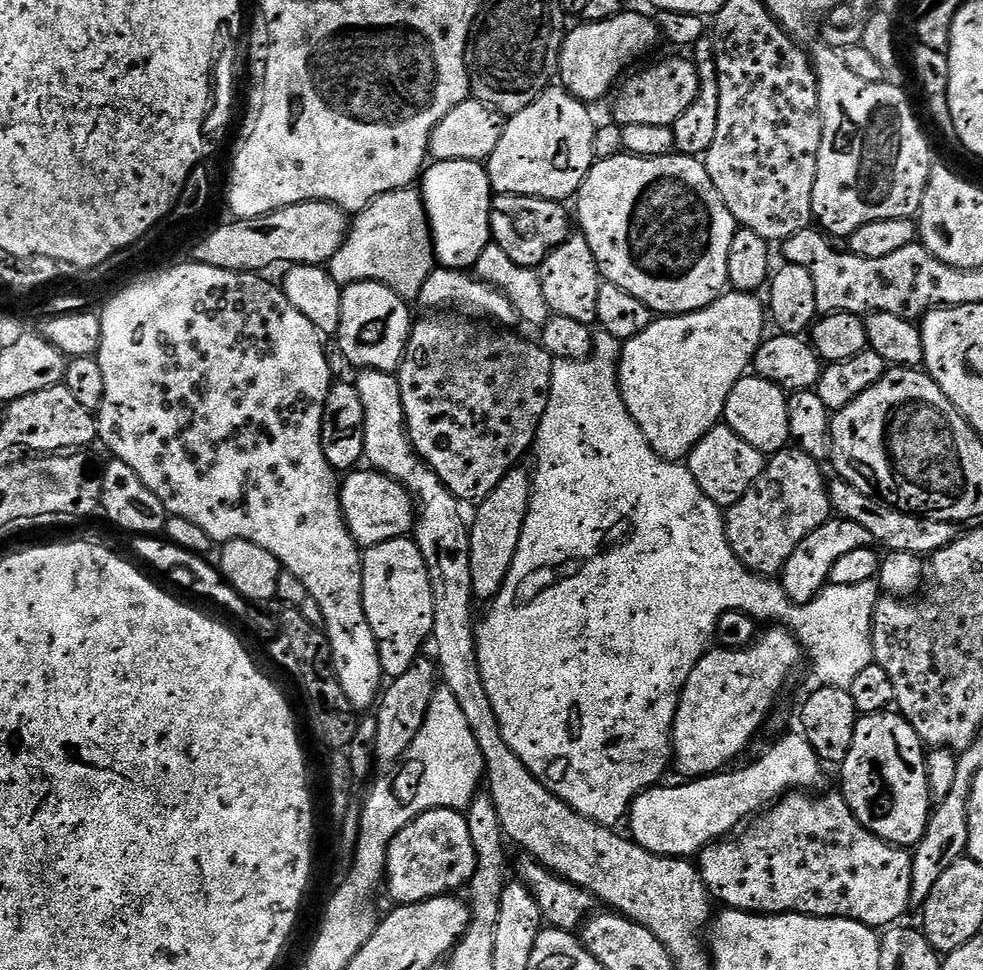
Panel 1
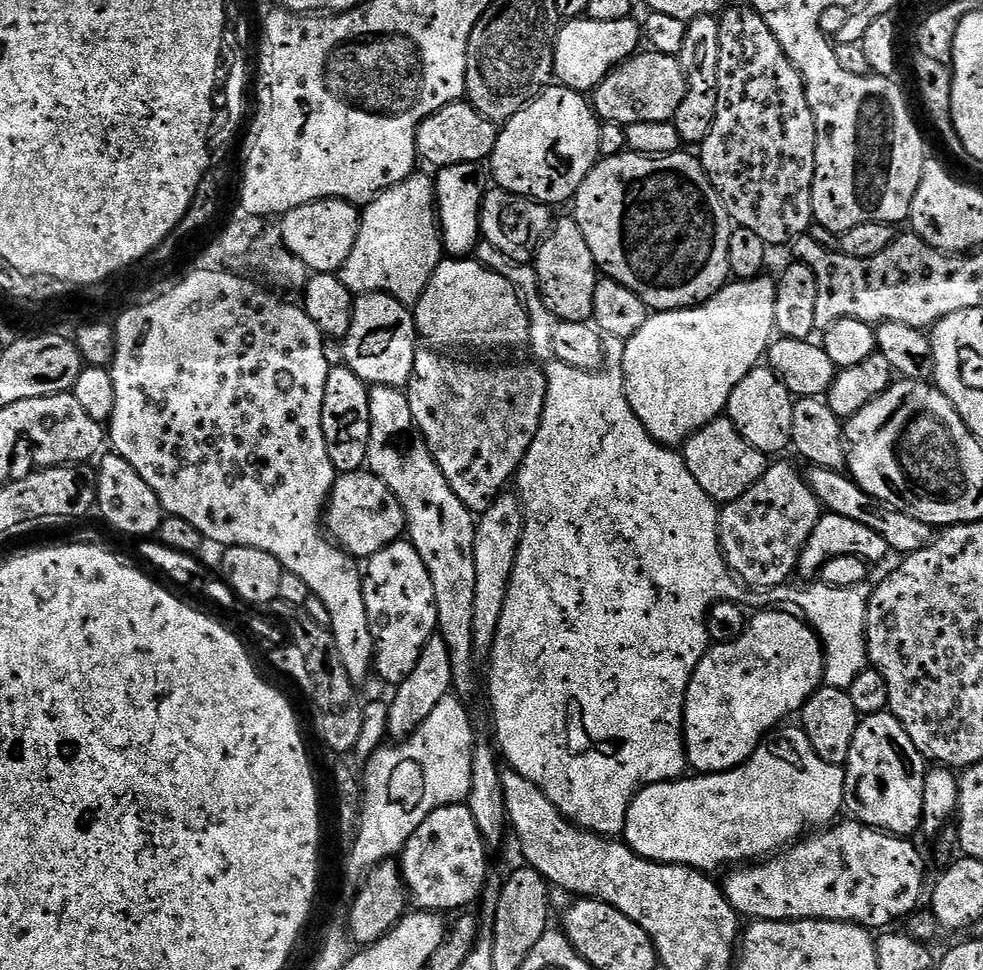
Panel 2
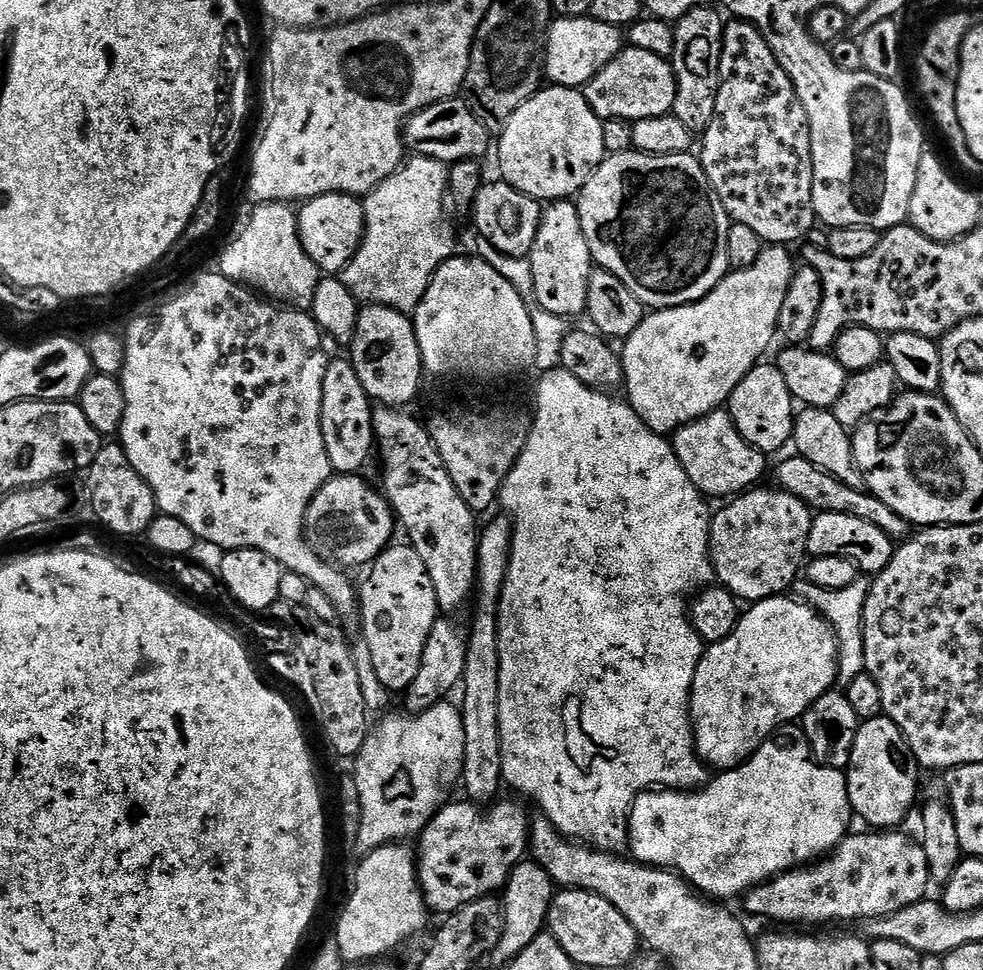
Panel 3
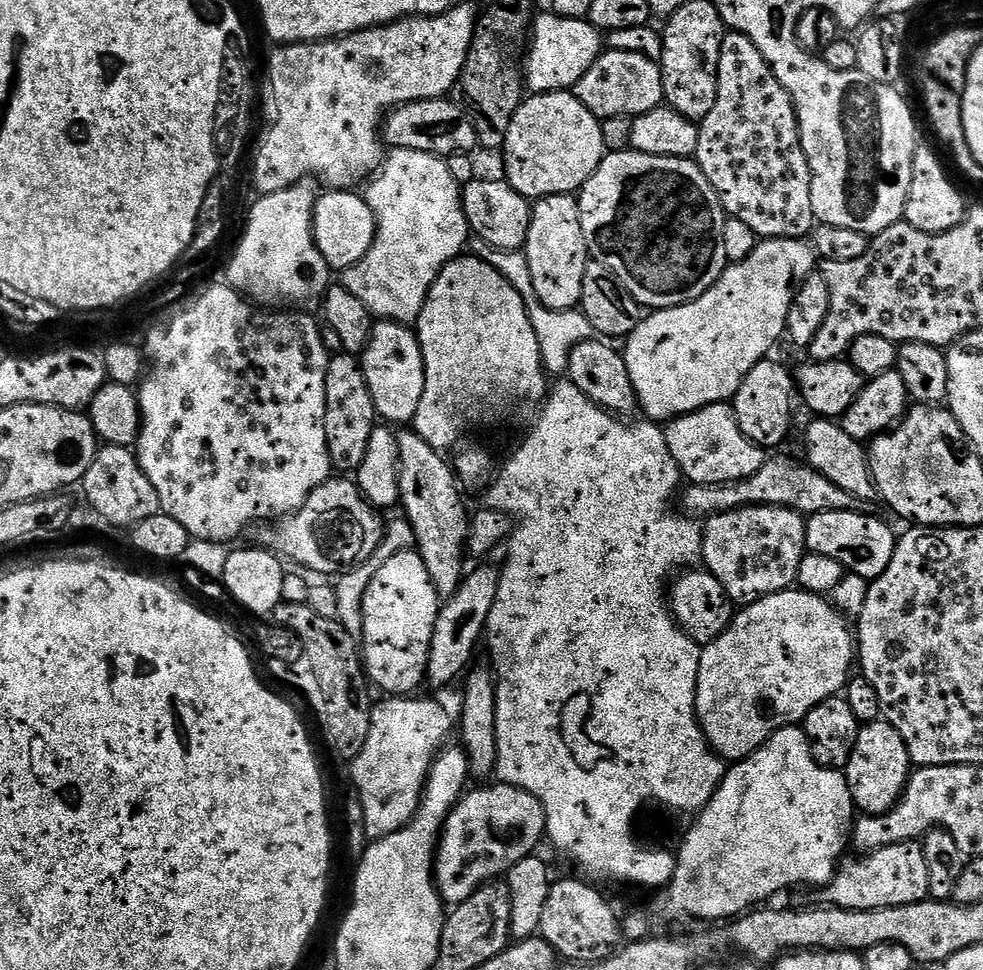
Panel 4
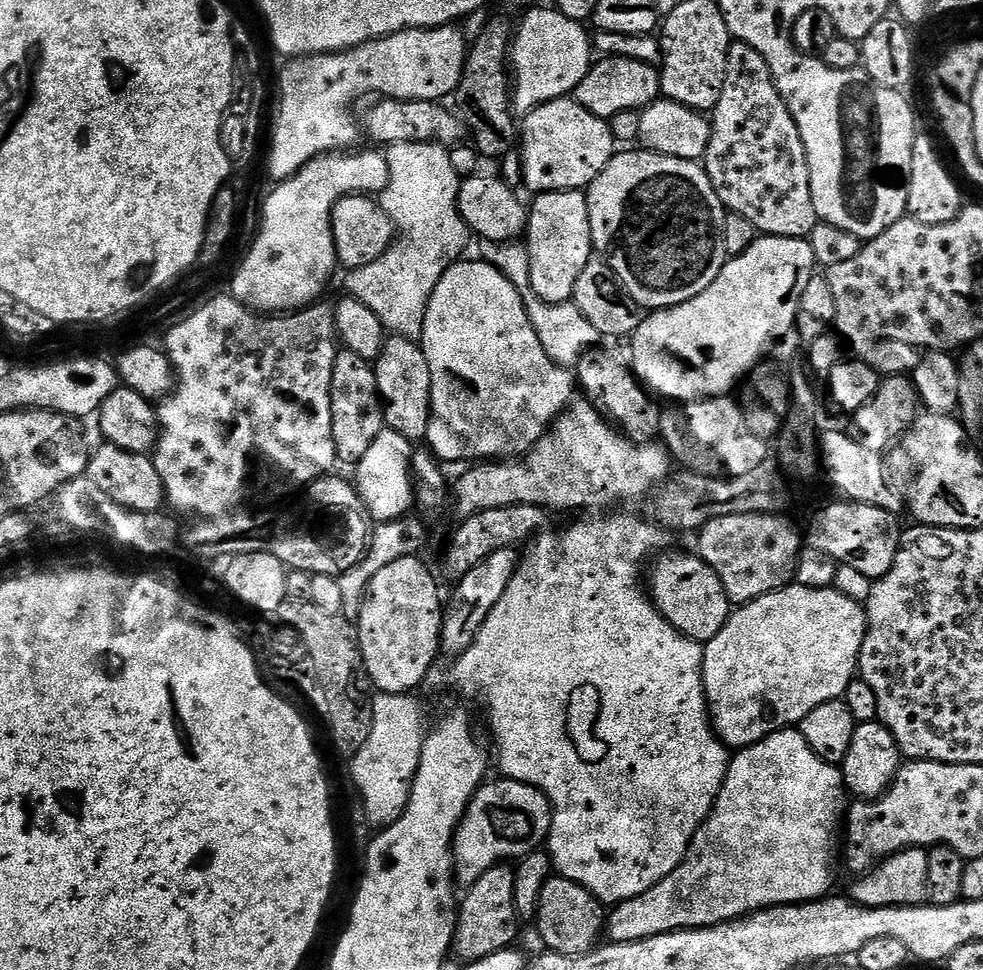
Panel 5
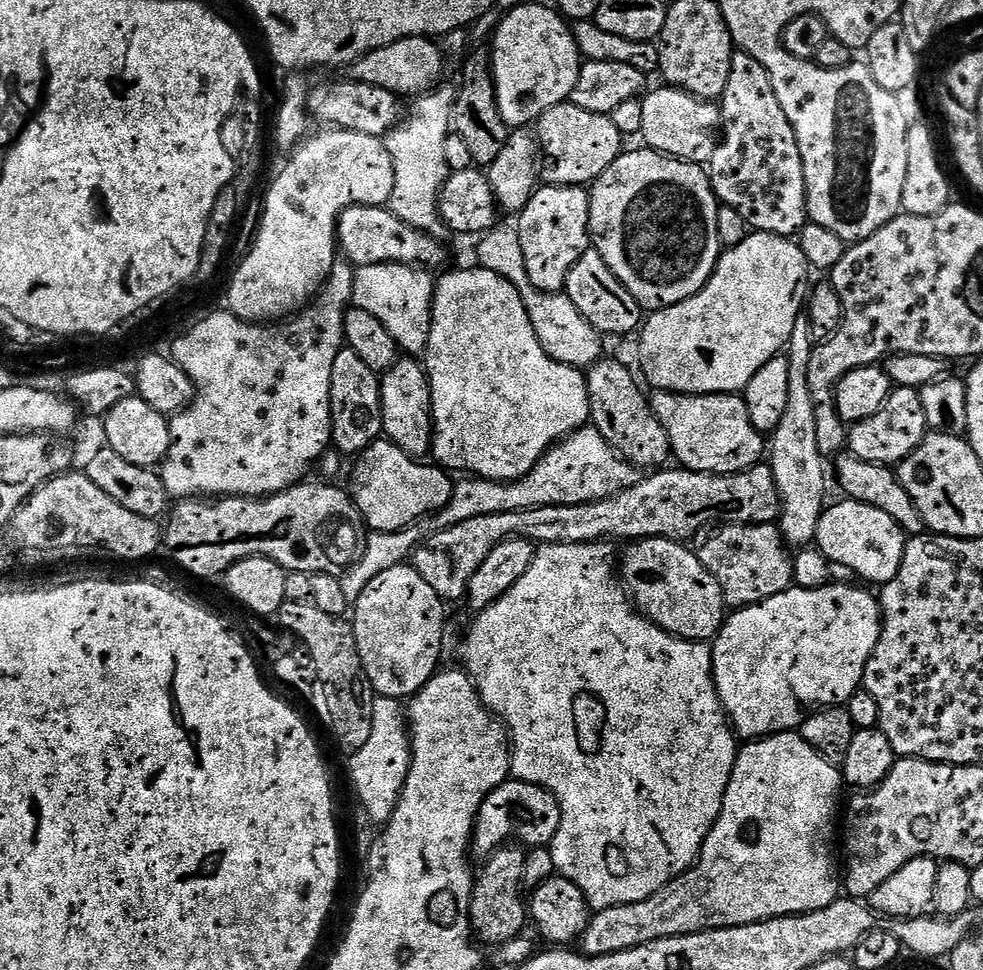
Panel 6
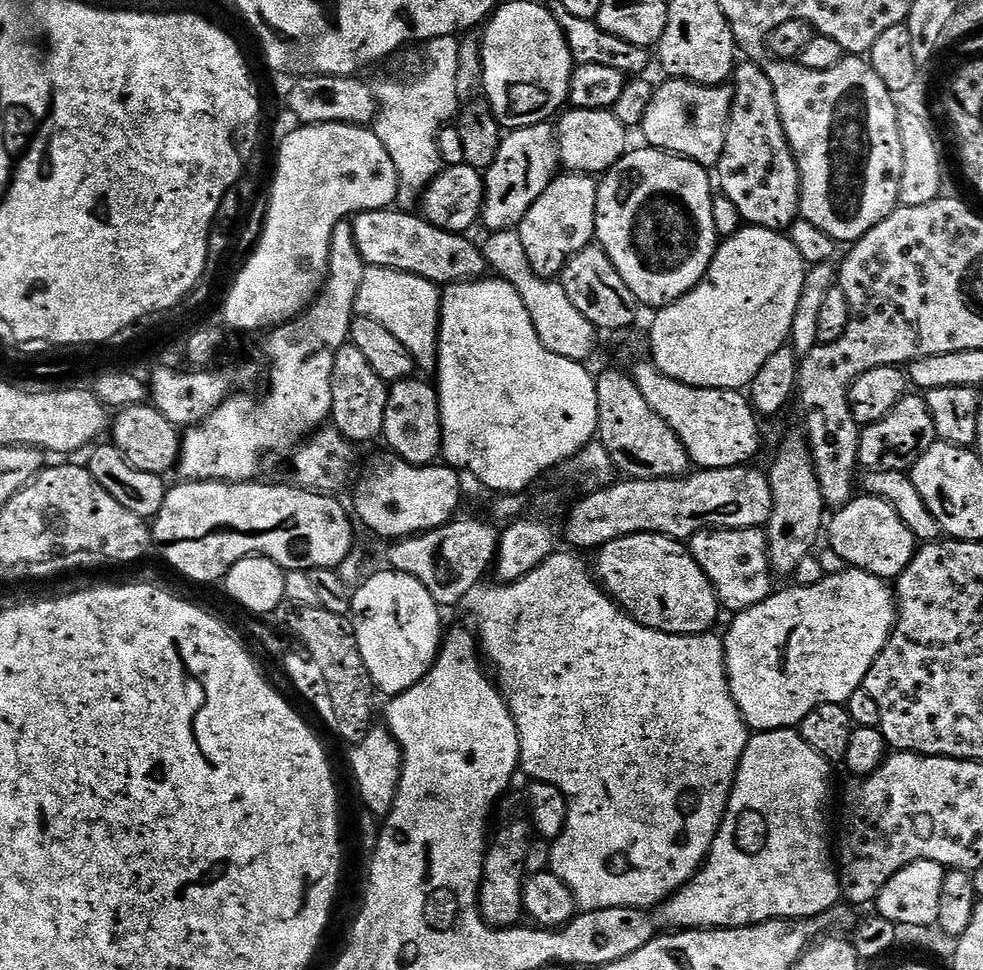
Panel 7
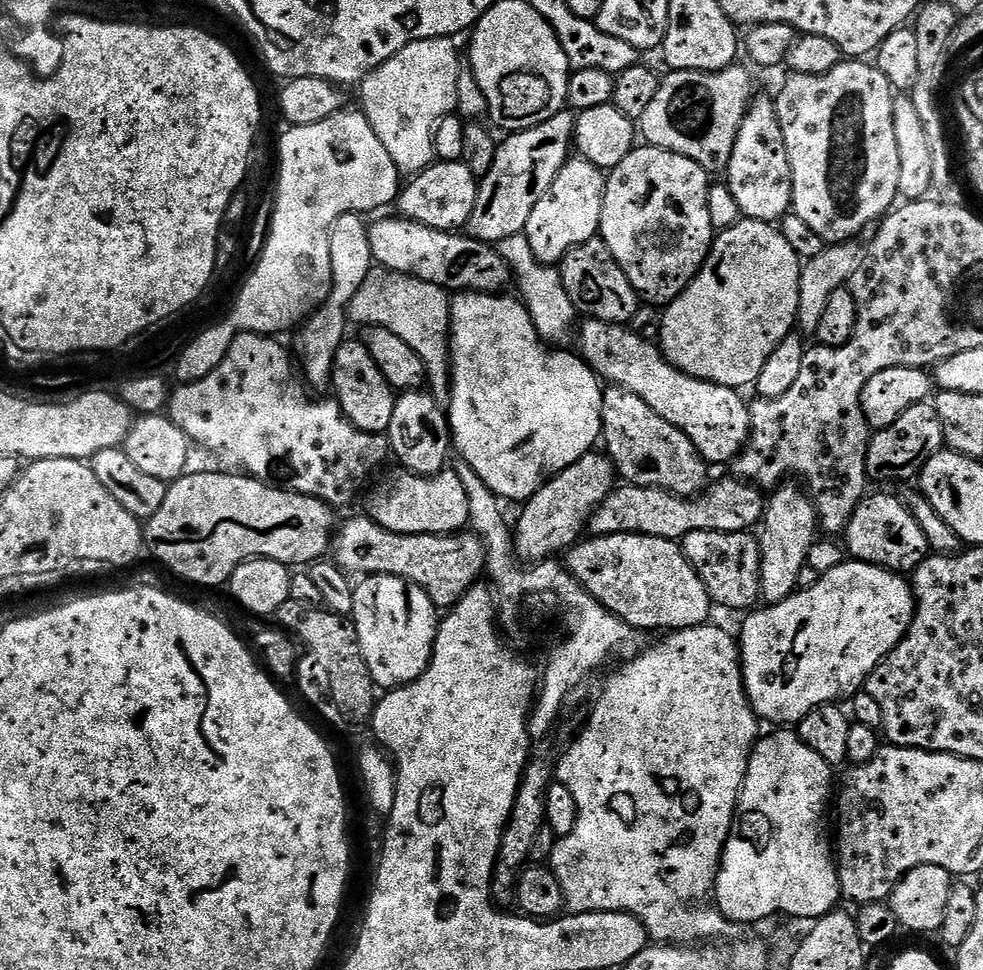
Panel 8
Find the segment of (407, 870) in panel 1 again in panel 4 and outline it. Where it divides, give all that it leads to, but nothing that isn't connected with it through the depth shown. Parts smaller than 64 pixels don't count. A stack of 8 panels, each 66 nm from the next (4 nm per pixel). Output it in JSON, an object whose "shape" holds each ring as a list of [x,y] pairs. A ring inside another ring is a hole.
{"shape":[[[496,782],[493,785],[493,788],[477,787],[480,788],[477,792],[469,791],[461,796],[440,834],[434,861],[434,875],[436,888],[440,891],[440,898],[445,905],[455,906],[466,902],[466,898],[470,898],[470,894],[474,894],[483,884],[503,877],[515,864],[522,862],[522,858],[533,855],[537,851],[540,839],[542,841],[545,839],[546,814],[542,802],[534,798],[534,794],[521,788],[503,782]]]}

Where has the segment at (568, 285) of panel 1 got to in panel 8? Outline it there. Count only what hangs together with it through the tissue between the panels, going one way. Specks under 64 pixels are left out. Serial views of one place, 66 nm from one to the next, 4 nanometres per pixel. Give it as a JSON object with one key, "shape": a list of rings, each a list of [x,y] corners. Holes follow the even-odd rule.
{"shape":[[[579,154],[573,155],[562,170],[558,170],[554,182],[550,182],[550,190],[538,198],[538,206],[534,206],[523,230],[538,262],[559,265],[570,250],[597,239],[602,222],[605,179],[605,169],[594,166],[594,162],[585,160]]]}

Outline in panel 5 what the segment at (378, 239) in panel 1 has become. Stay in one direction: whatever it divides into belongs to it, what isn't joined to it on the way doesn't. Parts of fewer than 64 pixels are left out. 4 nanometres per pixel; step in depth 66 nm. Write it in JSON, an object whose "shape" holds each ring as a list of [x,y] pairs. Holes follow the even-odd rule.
{"shape":[[[394,144],[386,155],[390,178],[378,203],[392,220],[396,237],[374,262],[347,273],[346,292],[370,306],[391,335],[419,341],[434,286],[448,267],[467,253],[470,233],[458,205],[462,177],[454,170],[451,151],[443,144]]]}

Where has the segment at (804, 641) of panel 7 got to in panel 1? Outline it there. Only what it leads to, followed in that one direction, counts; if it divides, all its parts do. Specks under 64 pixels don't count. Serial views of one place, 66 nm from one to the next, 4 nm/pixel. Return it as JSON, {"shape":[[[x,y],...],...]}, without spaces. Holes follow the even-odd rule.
{"shape":[[[779,626],[769,628],[772,629],[769,632],[761,631],[747,648],[717,647],[705,652],[694,666],[680,695],[672,727],[672,759],[674,768],[684,775],[681,777],[715,776],[725,771],[733,763],[731,760],[747,748],[748,743],[755,738],[756,731],[763,726],[764,719],[771,714],[780,691],[787,686],[792,671],[799,666],[800,656],[802,660],[802,649],[788,629]]]}

